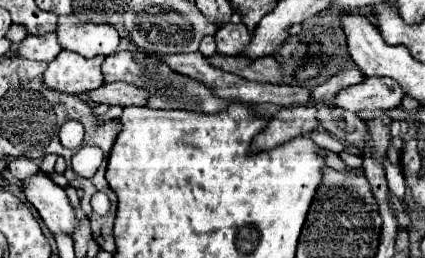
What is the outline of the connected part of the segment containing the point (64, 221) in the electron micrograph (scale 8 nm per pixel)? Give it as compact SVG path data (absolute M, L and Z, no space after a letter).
M38 173L24 181L24 195L36 207L54 237L60 233L74 237L80 219L76 217L76 209L70 205L68 195L60 185L52 183L44 173Z

